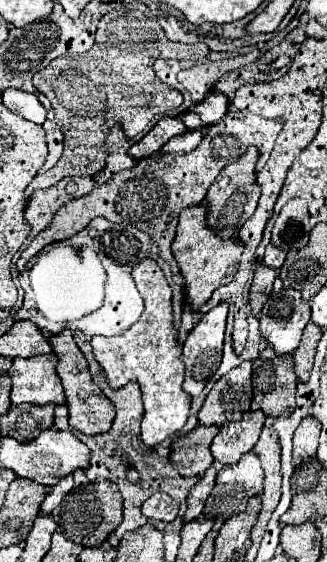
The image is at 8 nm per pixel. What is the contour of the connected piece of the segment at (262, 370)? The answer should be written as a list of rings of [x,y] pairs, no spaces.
[[[267,346],[257,360],[253,360],[253,404],[251,410],[263,410],[267,416],[285,416],[295,406],[297,376],[293,370],[291,354],[275,354],[273,346]]]

